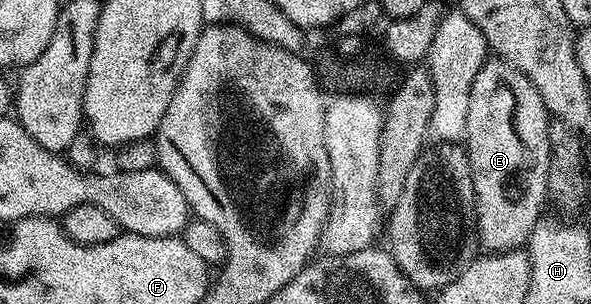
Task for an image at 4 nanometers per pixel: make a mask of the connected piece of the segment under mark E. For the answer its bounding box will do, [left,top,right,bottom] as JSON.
[464,57,551,252]

